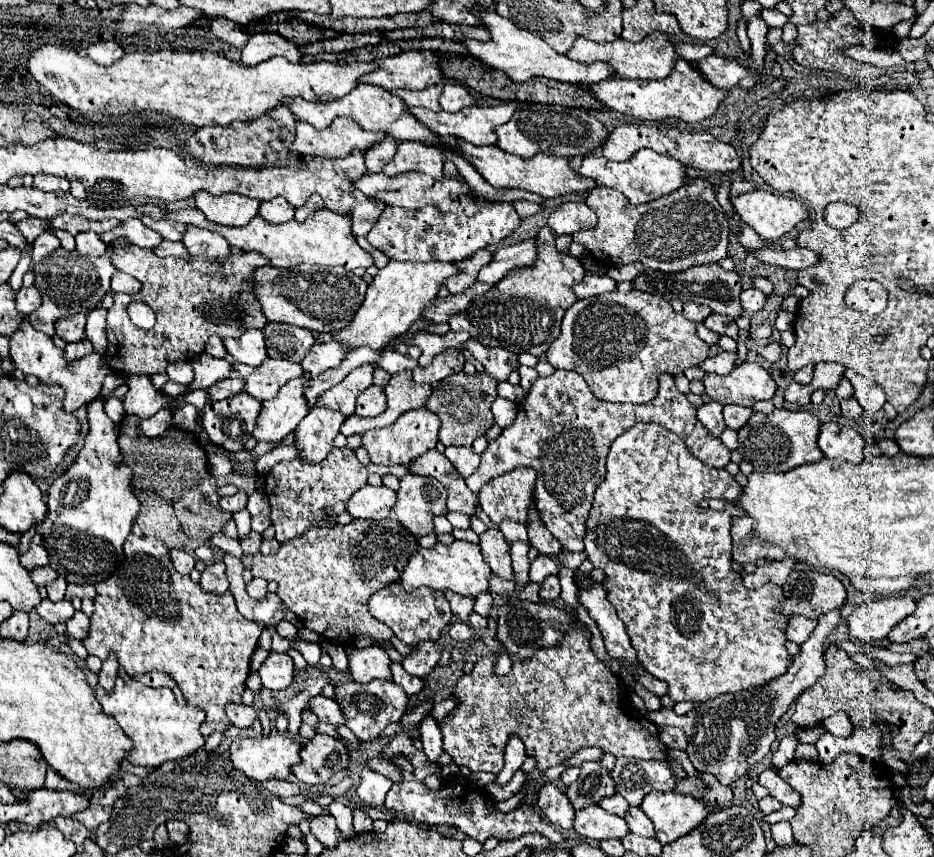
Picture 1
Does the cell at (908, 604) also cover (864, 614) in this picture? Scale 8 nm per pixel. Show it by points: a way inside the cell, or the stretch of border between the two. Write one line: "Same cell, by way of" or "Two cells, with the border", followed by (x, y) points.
Same cell, by way of (889, 613), (872, 615)

